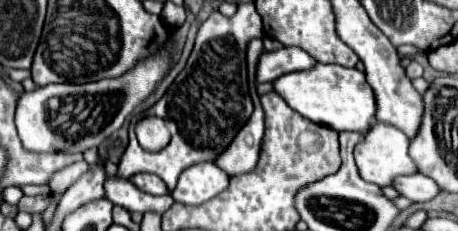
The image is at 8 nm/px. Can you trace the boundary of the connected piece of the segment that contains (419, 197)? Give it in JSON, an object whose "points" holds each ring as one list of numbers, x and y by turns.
{"points":[[423,174,401,176,401,178,397,178,397,182,393,182,393,188,401,196,405,196,405,198,409,198,413,202,427,202,427,200,435,198,441,192,439,186,431,178,427,178]]}

